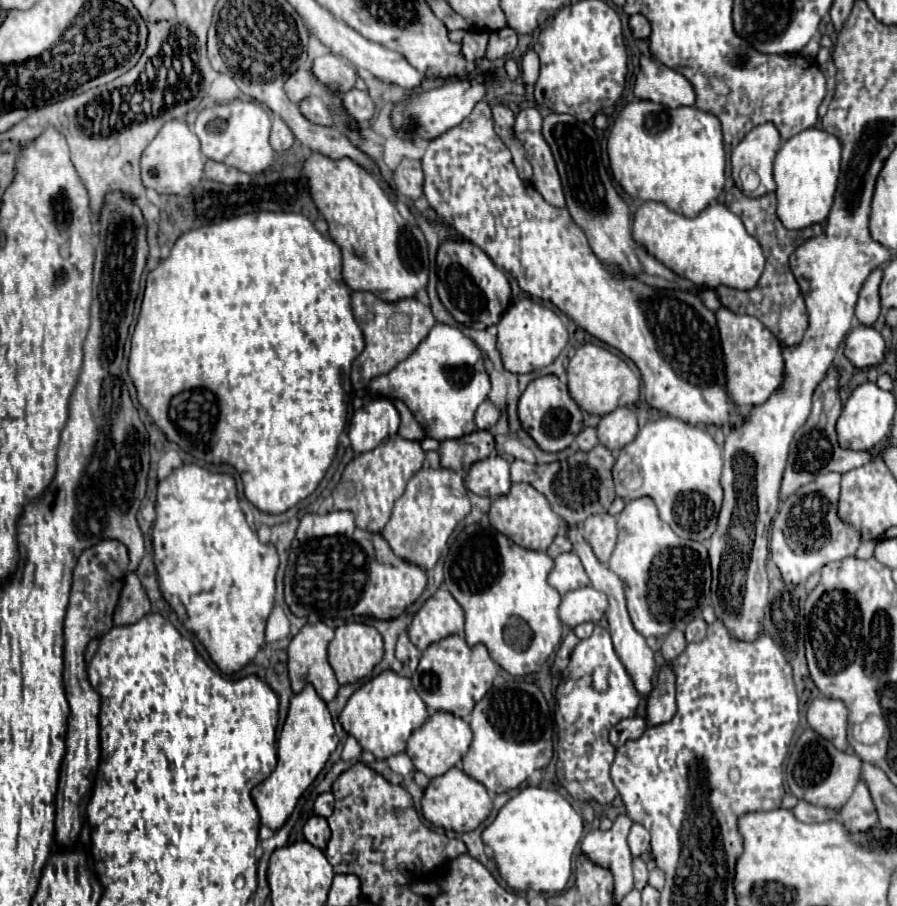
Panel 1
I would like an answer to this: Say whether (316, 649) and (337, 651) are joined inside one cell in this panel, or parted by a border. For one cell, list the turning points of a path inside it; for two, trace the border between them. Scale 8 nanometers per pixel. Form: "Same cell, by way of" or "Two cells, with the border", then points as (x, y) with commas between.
Two cells, with the border (335, 630), (334, 638), (328, 645), (327, 658), (341, 686)

